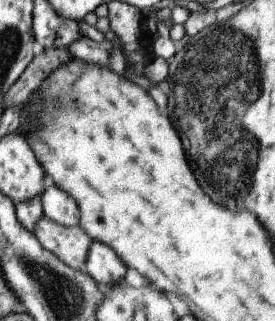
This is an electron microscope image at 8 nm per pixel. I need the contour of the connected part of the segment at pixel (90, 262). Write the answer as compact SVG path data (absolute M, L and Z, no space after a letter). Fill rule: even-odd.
M91 240L84 264L85 273L94 279L100 288L117 283L125 277L126 269L121 259L107 245L98 241Z

